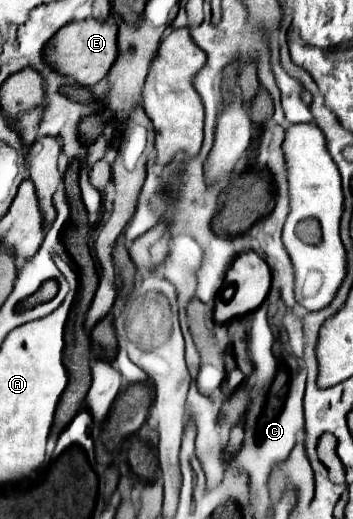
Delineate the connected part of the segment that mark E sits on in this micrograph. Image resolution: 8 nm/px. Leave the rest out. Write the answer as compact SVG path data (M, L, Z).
M93 17L69 23L53 37L45 51L45 57L65 77L73 77L79 85L91 87L109 73L113 61L117 59L117 23L113 19L99 21Z

